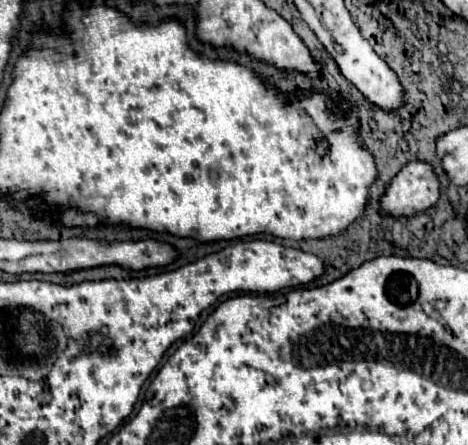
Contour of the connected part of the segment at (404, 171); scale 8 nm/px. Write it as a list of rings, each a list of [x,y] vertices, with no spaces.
[[[412,161],[400,169],[380,197],[380,215],[408,217],[438,201],[438,177],[428,163]]]

